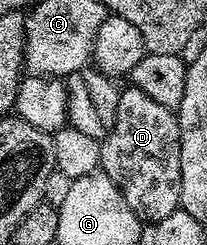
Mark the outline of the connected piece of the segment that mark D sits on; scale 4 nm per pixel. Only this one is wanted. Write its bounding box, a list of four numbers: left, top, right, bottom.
[100,86,181,224]

